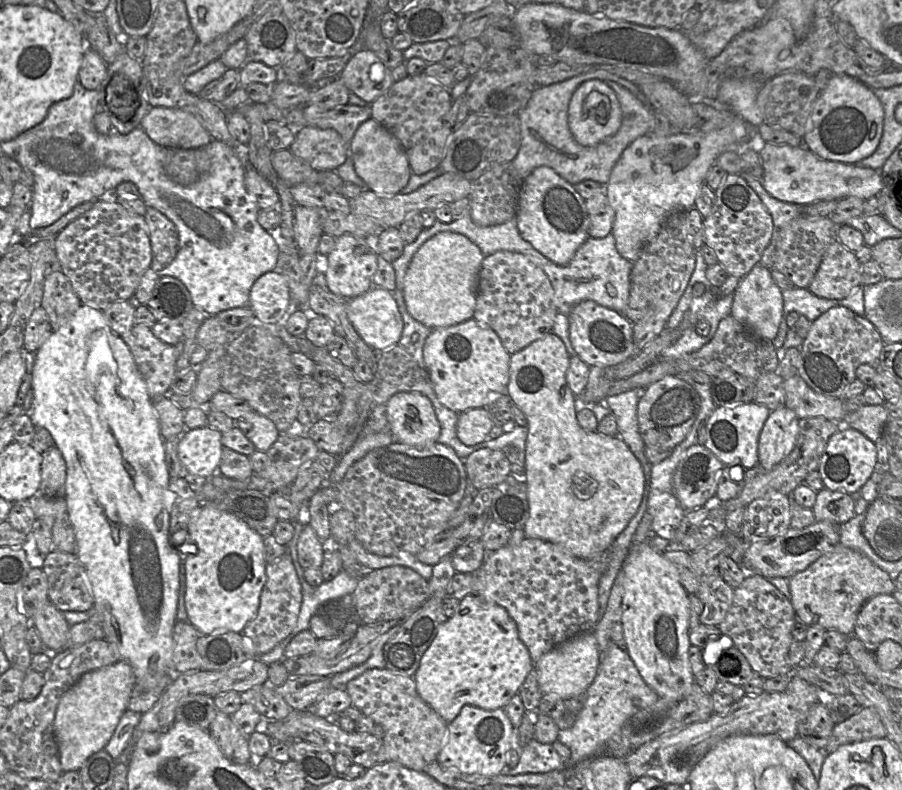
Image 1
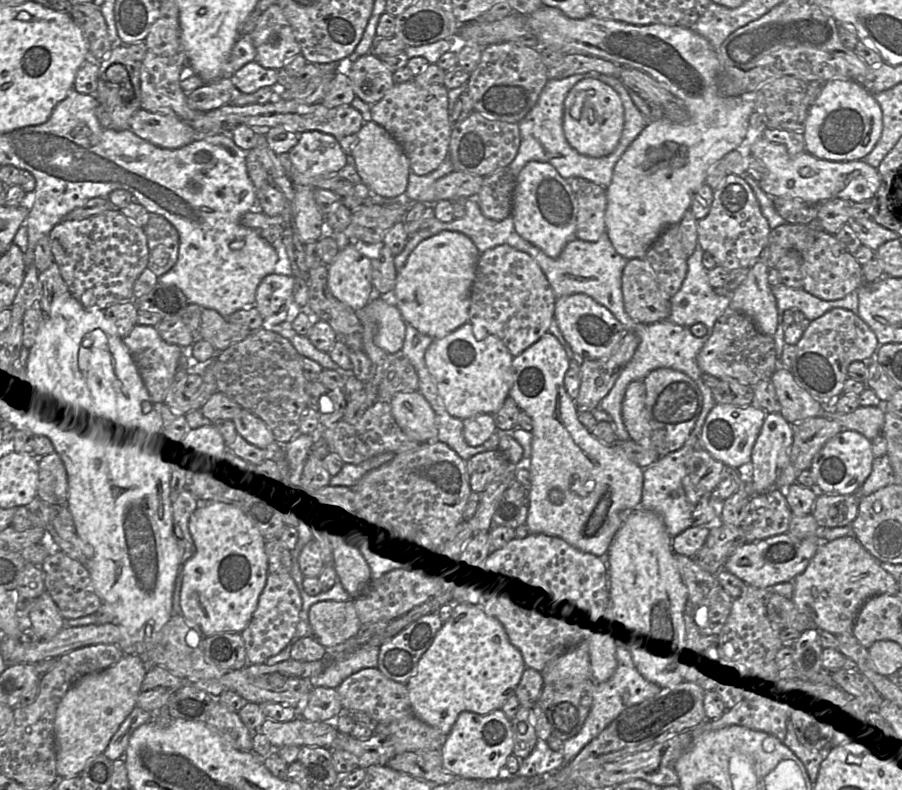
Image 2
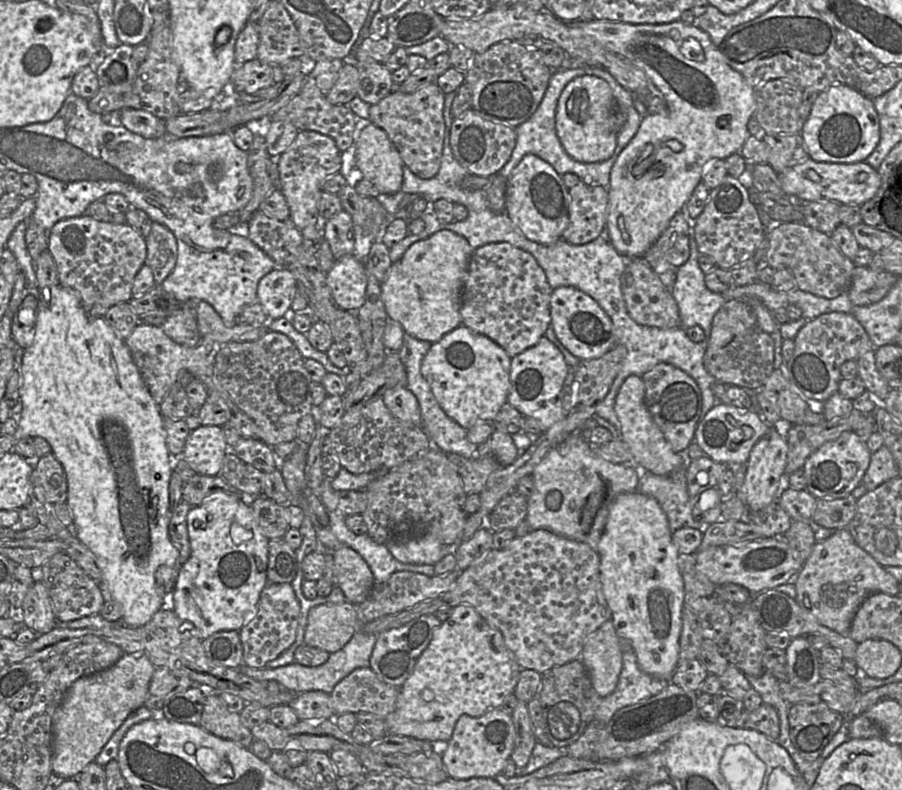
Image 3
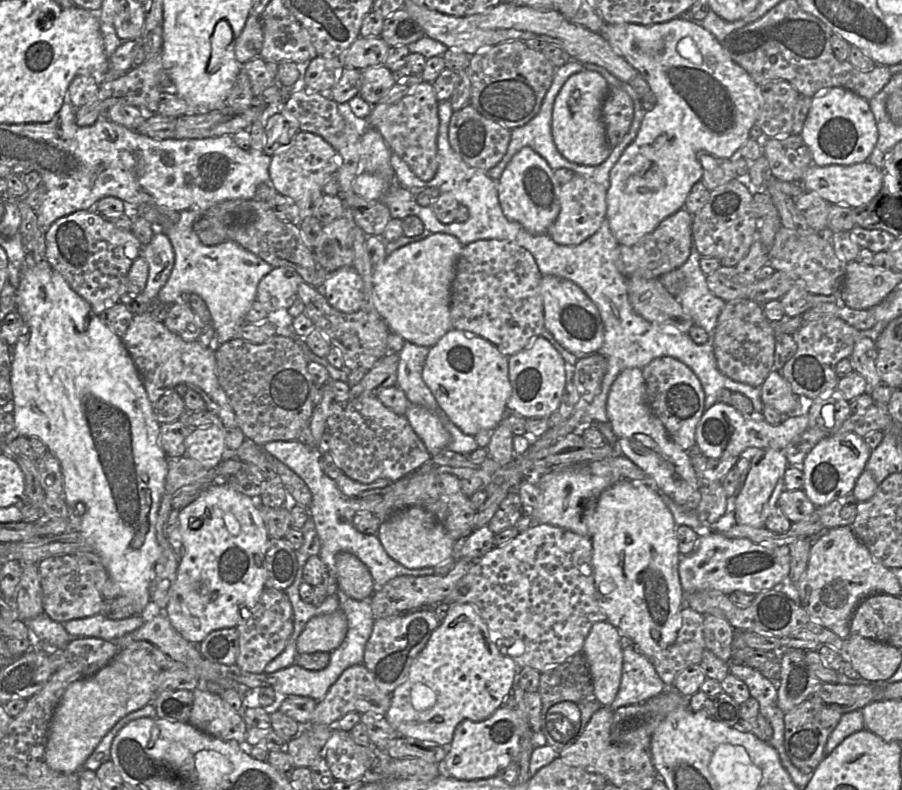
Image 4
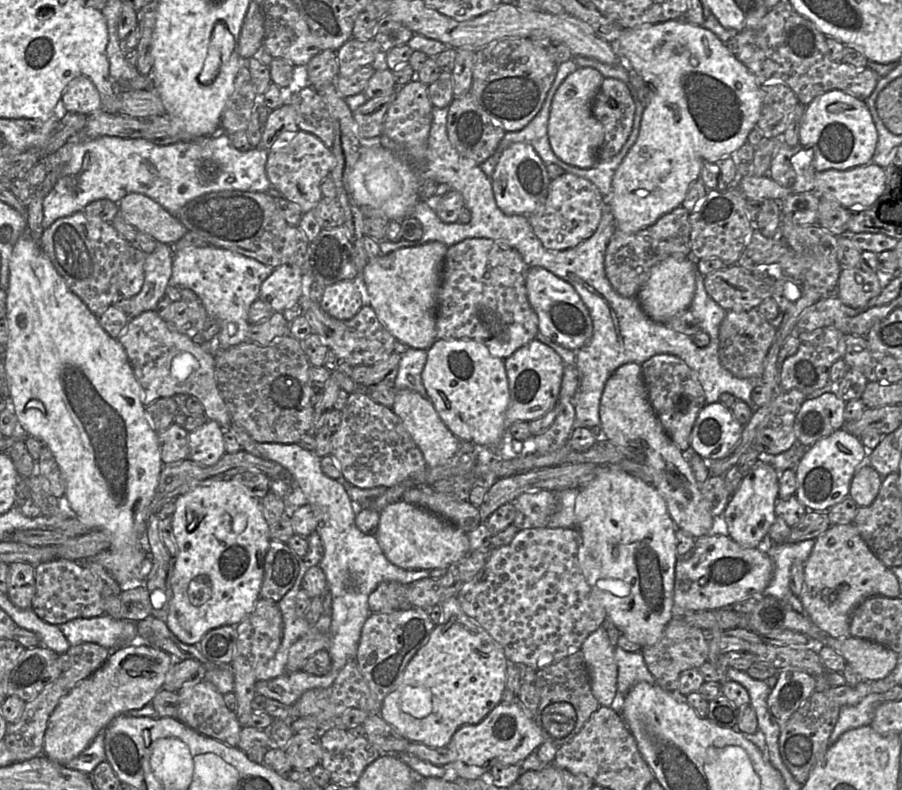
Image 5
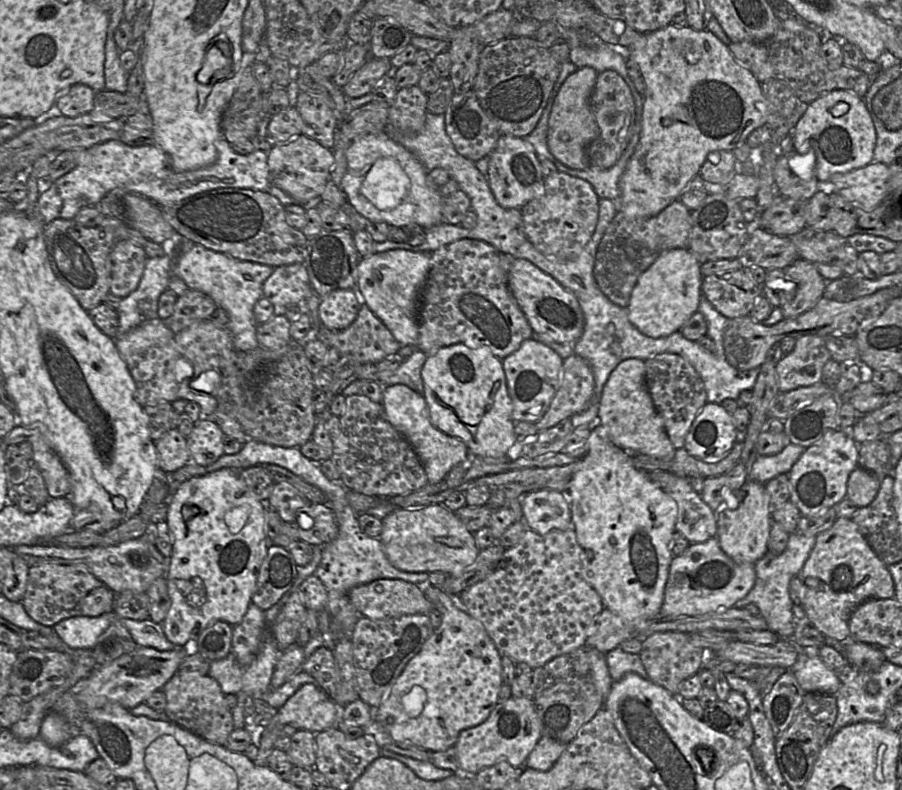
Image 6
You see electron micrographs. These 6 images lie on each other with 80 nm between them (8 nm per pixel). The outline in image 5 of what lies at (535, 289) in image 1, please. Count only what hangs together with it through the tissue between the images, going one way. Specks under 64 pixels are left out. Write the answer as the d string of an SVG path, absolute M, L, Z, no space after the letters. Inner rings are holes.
M469 238L448 247L438 292L436 339L472 339L487 346L493 356L503 360L534 340L539 332L539 322L527 297L528 269L516 249L491 239Z

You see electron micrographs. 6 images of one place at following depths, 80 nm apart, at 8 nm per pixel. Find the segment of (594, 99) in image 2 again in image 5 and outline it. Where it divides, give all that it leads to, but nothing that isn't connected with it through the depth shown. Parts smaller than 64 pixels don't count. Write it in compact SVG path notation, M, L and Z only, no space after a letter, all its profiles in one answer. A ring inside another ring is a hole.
M578 67L558 87L551 105L548 135L551 148L563 162L582 169L595 166L604 140L603 125L592 112L592 103L604 76L591 67Z

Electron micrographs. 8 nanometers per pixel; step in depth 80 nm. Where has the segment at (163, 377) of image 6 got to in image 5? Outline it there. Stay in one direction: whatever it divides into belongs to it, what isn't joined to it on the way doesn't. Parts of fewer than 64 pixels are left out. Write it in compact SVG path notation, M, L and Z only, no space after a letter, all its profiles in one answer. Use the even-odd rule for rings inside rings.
M156 310L146 311L130 319L117 338L124 347L133 372L143 389L143 404L150 405L160 398L186 394L197 398L204 408L204 416L228 429L232 420L219 392L215 378L215 355L202 346L201 341L173 330Z

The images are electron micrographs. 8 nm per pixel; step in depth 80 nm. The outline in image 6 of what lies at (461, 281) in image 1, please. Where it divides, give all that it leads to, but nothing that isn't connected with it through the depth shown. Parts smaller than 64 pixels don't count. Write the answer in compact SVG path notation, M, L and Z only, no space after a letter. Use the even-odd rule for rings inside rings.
M388 250L362 257L357 266L357 282L367 306L390 330L402 346L417 346L420 297L430 269L432 252Z

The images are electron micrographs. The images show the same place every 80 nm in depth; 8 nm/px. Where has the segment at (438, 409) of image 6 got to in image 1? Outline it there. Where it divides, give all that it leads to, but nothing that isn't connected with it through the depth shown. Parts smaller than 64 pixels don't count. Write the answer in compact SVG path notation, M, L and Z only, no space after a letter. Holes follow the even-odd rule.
M474 318L450 327L432 329L423 356L439 401L456 413L485 408L507 392L511 355L496 332Z

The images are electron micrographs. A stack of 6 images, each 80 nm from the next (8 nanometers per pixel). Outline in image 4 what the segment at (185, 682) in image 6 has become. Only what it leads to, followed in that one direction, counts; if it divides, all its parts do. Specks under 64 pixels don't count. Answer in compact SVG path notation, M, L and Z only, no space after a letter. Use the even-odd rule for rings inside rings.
M200 689L194 690L193 694L191 725L225 741L246 743L248 727L241 713L234 711L218 694Z

